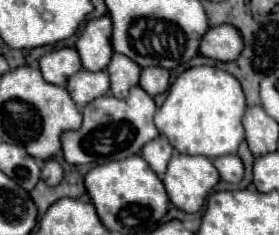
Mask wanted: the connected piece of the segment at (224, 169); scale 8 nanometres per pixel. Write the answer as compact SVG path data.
M236 154L214 158L214 166L218 168L220 178L230 182L230 184L238 184L242 180L242 176L244 176L244 166L242 166L242 162L240 162L240 158Z

